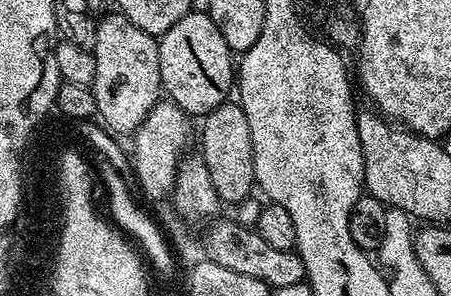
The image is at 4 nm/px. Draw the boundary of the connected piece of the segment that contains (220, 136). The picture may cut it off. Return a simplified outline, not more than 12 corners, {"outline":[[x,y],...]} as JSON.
{"outline":[[228,101],[202,116],[201,154],[224,204],[253,195],[249,117]]}

